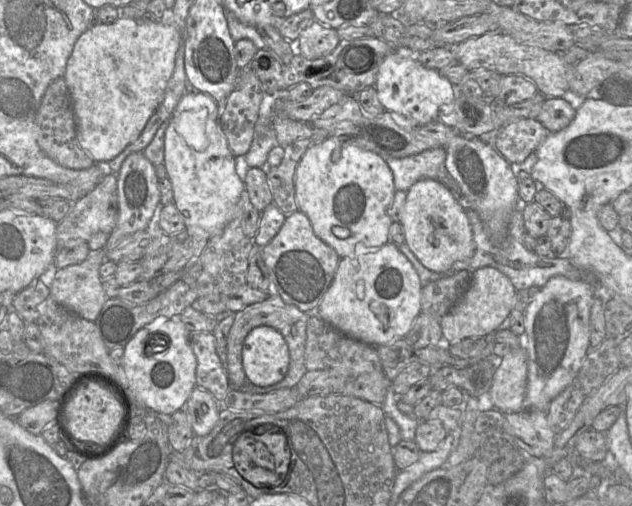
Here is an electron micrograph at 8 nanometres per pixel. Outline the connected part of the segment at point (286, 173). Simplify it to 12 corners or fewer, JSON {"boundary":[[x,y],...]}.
{"boundary":[[312,144],[287,145],[267,176],[273,203],[285,214],[298,210],[295,172]]}

